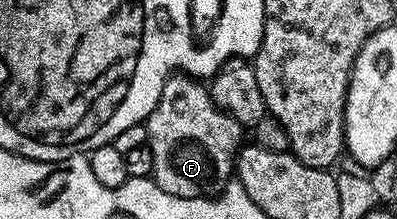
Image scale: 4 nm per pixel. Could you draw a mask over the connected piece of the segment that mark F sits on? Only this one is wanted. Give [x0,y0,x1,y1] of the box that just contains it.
[144,74,247,198]

